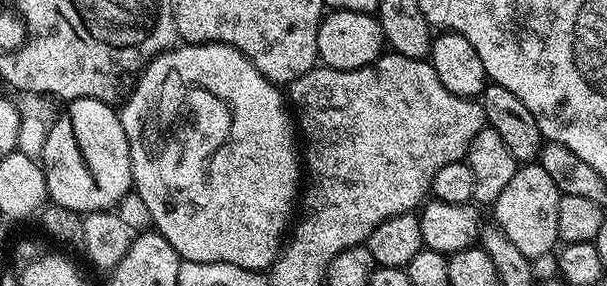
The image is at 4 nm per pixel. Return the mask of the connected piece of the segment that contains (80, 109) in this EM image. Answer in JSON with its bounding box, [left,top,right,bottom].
[40,98,134,216]

